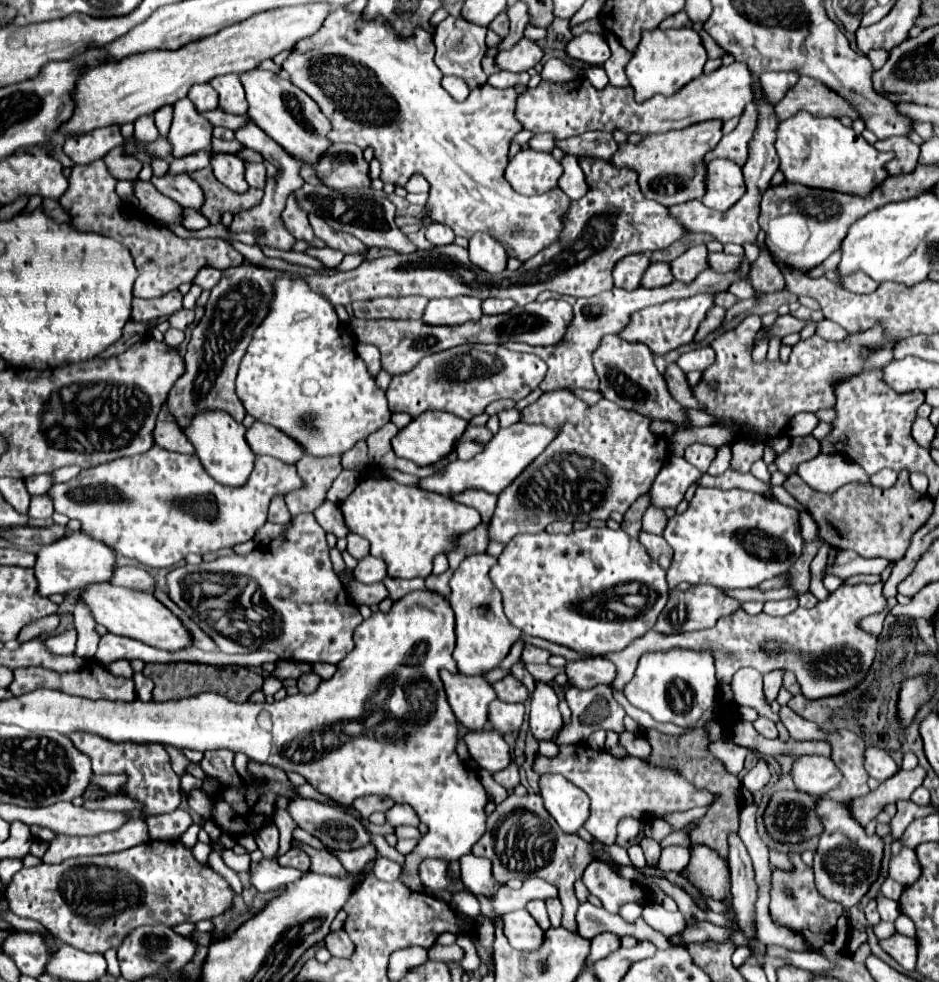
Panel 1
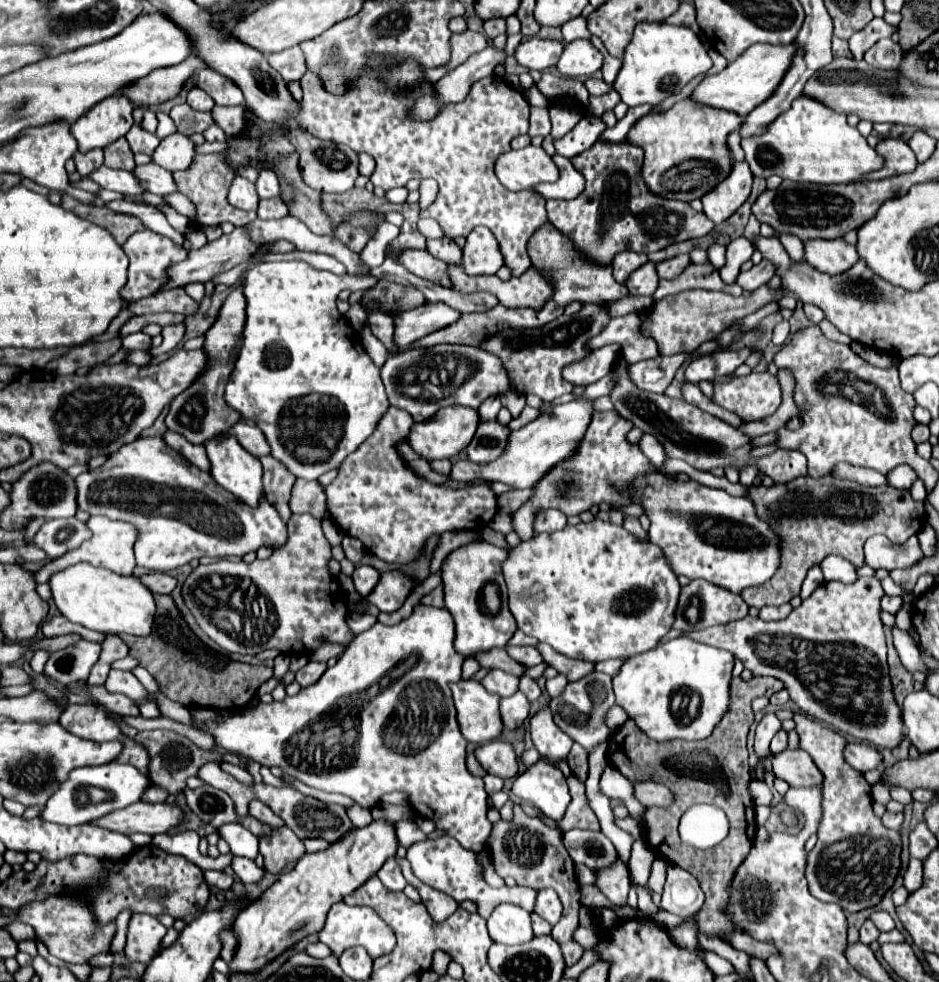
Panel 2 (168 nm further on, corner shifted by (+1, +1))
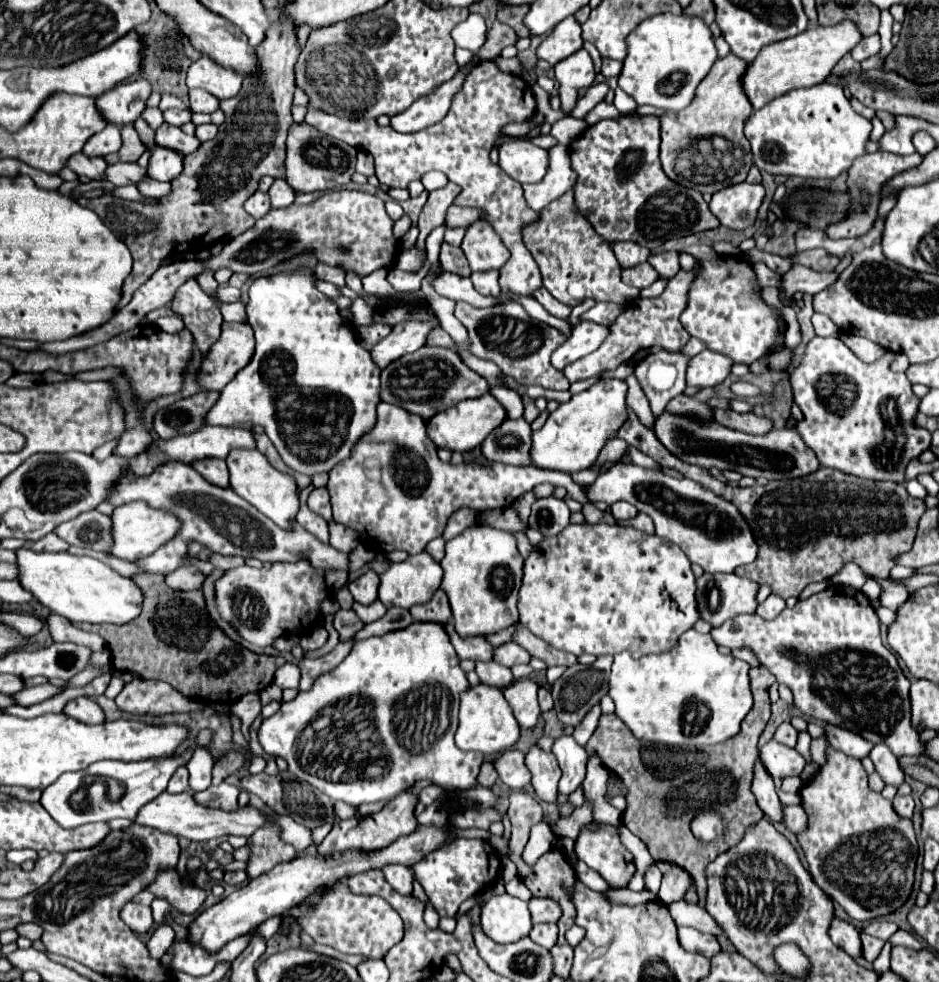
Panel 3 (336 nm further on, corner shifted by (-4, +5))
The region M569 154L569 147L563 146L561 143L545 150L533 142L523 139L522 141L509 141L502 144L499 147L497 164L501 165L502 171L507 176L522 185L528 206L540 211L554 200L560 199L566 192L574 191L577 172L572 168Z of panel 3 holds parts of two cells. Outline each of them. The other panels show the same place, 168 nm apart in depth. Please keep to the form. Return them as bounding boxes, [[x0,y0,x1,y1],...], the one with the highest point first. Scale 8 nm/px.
[[499,141,549,185],[522,143,577,211]]

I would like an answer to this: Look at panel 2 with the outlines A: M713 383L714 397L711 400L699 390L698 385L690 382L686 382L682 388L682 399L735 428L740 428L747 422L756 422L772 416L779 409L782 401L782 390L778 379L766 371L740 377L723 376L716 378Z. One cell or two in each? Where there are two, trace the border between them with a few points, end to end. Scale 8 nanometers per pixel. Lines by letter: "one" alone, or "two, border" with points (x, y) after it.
A: two, border (712, 398), (717, 404), (736, 413), (744, 422)

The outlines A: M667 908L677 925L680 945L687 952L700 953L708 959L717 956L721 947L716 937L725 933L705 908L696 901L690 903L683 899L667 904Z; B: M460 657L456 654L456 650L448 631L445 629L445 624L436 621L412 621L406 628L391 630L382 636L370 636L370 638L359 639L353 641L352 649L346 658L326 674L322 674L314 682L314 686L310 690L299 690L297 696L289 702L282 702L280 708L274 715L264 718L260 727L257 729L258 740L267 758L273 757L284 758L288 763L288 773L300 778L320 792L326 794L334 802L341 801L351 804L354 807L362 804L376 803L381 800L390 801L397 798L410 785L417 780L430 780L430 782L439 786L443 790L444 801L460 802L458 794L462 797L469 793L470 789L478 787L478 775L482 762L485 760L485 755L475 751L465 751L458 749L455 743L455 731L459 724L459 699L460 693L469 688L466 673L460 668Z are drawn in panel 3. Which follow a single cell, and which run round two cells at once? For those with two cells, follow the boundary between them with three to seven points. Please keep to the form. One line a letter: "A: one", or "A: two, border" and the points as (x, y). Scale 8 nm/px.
A: two, border (677, 926), (689, 925), (716, 936)
B: one

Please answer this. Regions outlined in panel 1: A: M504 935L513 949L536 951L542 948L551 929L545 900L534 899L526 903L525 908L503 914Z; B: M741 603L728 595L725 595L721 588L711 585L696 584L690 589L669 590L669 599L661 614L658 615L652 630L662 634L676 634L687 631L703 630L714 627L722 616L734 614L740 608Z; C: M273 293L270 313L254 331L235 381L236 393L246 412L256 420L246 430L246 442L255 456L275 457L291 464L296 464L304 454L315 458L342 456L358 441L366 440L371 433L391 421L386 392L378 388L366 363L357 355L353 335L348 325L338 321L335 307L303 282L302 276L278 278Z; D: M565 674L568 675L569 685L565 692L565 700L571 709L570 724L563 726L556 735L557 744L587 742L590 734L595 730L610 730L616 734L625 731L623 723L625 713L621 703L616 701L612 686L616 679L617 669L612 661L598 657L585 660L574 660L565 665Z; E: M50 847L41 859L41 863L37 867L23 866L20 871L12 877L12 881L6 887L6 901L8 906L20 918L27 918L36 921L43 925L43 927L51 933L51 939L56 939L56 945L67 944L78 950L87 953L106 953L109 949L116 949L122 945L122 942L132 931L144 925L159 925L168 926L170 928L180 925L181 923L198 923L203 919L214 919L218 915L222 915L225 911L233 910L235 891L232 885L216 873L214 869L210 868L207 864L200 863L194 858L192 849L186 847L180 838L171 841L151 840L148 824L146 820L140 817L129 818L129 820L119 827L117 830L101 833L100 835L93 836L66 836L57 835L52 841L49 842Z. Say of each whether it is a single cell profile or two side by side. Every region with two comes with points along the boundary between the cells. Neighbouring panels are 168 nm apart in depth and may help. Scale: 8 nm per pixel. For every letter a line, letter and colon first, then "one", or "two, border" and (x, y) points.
A: two, border (525, 908), (536, 921), (548, 931)
B: one
C: two, border (256, 421), (275, 426), (285, 434), (288, 434), (305, 453)
D: two, border (568, 685), (585, 689), (605, 683), (611, 687)
E: two, border (150, 841), (107, 854), (73, 856), (56, 863), (41, 862)

